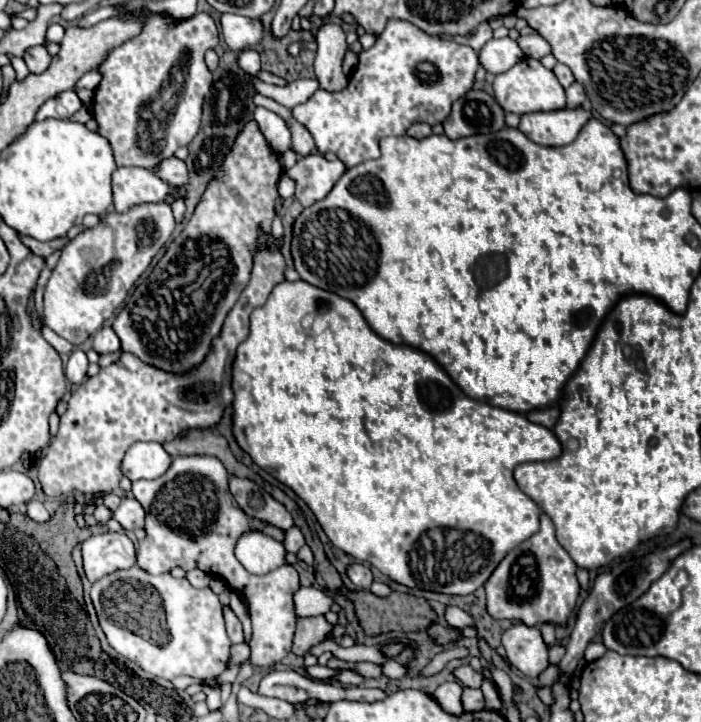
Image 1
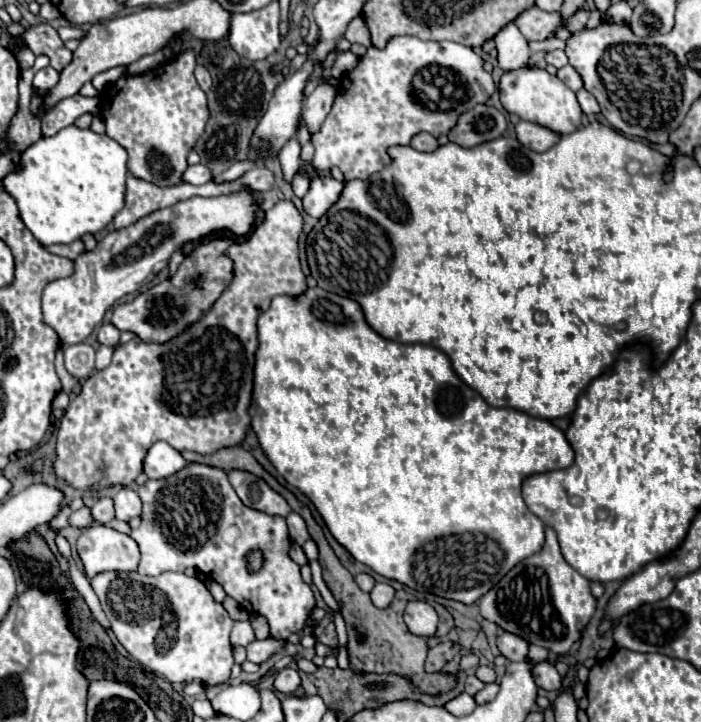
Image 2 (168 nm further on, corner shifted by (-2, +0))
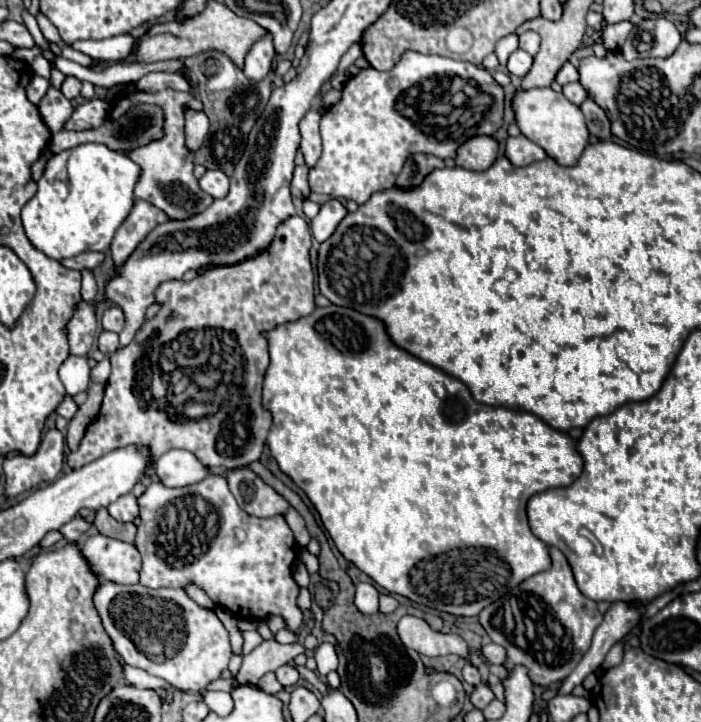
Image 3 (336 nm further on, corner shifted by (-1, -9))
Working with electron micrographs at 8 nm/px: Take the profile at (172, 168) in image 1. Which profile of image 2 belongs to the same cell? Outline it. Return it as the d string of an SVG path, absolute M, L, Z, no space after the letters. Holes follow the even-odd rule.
M190 165L184 173L184 181L190 185L204 185L212 181L212 171L206 165Z

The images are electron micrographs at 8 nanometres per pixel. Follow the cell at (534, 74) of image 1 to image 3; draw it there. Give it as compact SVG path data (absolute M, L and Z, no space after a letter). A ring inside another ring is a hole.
M519 88L513 94L511 106L513 106L515 122L523 136L539 144L561 166L573 166L579 160L583 148L589 142L589 132L579 106L567 102L567 98L563 98L561 92L553 92L551 88L531 88L531 90Z

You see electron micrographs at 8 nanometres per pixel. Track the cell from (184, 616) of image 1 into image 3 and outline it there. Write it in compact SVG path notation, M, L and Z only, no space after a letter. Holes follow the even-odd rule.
M101 580L93 604L123 660L167 680L167 684L179 690L201 692L227 670L227 662L233 656L227 628L213 610L201 608L181 588L151 590L141 584L123 586Z

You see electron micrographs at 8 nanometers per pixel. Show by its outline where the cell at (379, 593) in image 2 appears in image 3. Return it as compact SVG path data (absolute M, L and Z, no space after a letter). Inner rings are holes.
M381 594L381 596L379 596L379 612L389 614L389 612L393 612L397 606L399 606L399 602L397 602L393 596L389 596L389 594Z

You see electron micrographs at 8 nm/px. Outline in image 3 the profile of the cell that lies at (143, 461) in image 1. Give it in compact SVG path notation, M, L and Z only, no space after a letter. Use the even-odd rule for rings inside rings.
M169 450L155 464L157 476L165 486L189 486L207 476L207 468L187 450Z

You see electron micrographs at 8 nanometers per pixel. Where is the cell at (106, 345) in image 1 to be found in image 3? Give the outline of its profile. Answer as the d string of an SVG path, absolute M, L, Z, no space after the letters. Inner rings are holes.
M101 332L101 336L99 336L99 350L103 354L115 352L117 346L119 346L119 336L115 332Z

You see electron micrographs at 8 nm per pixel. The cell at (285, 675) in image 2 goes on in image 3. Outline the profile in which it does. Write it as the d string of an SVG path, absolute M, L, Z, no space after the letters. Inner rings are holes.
M281 666L275 674L277 674L277 680L279 680L285 688L295 686L297 680L299 680L299 674L297 674L297 670L295 670L293 666Z

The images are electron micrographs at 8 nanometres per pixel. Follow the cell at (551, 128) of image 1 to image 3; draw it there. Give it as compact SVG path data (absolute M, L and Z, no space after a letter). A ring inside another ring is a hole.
M517 136L517 138L507 138L505 156L515 166L523 166L523 164L533 164L537 160L547 158L547 152L541 146L537 146L535 142L527 140L525 136Z

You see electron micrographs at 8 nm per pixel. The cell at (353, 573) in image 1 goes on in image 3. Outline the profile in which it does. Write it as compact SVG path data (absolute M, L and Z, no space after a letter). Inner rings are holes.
M357 584L355 606L357 606L363 614L373 614L373 612L379 610L377 596L379 596L379 592L375 590L373 584Z

